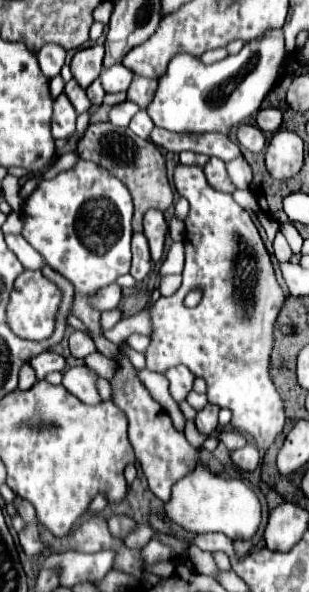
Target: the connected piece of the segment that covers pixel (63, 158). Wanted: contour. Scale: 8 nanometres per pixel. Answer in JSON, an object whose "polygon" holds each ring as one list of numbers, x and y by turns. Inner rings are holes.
{"polygon":[[75,152,61,154,61,156,57,158,57,162,53,162,53,164,51,164,51,168,49,168,49,170,43,174,43,178,45,178,45,180,49,180,49,178,55,178,59,172,65,172,65,170,75,168,77,160,79,160,79,156,77,156]]}

